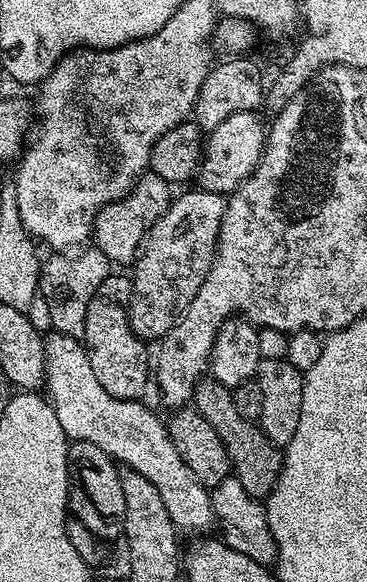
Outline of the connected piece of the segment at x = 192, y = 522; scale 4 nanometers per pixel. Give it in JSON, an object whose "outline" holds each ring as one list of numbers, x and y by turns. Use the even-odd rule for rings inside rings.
{"outline":[[55,330,50,334,45,337,44,388,56,418,60,418,64,434,71,441,92,442,92,446,100,446,100,450,104,450,104,454,111,456,119,465,136,474,144,474,144,478,156,486,168,510,168,518,172,518,179,533,209,533,206,531,216,524,210,488,198,480,196,474,188,470,184,458,180,458,180,452,170,437,167,421,161,420,148,405,142,404,141,399,125,400,108,394,108,390,96,382,85,343,79,337]]}

